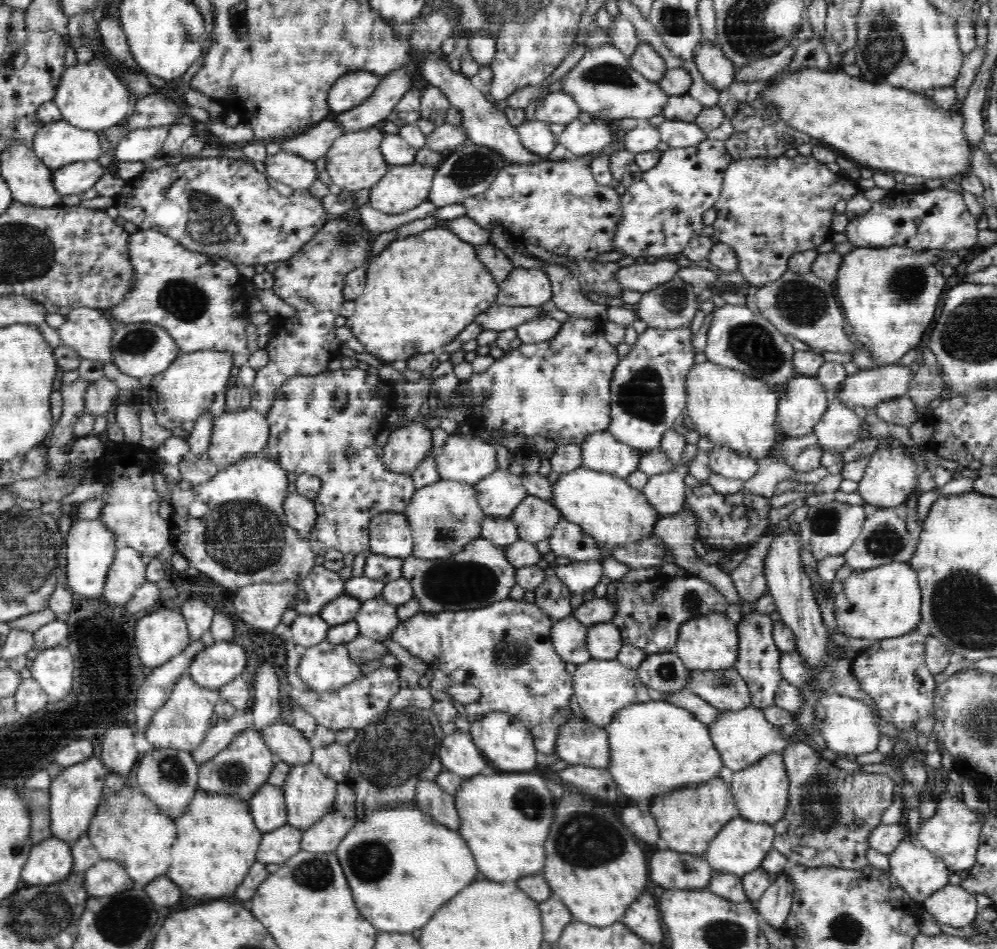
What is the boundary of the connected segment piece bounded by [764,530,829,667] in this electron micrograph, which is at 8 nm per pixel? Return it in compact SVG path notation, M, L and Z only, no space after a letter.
M786 530L776 540L769 544L768 554L765 555L764 574L767 587L772 598L775 600L776 610L780 613L783 623L792 629L796 639L796 652L816 667L817 664L826 664L829 660L827 651L827 640L829 632L822 621L819 604L816 603L812 593L811 578L804 570L803 559L800 558L800 538L796 532Z

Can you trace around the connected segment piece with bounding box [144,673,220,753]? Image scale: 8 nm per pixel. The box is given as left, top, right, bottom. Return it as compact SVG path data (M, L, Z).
M187 673L180 678L178 683L174 684L174 690L164 706L152 715L152 720L144 732L146 740L151 744L151 748L194 752L207 737L208 730L211 729L211 716L214 714L215 704L219 700L218 691L197 685Z

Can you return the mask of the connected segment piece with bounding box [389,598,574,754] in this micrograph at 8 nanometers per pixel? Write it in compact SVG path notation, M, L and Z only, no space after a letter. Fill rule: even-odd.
M508 598L490 606L477 607L476 610L420 612L401 620L389 638L408 649L412 655L418 656L432 670L434 679L428 687L435 701L450 701L468 722L479 721L488 713L512 713L531 731L537 752L554 754L559 729L573 714L569 704L574 690L572 676L566 672L566 663L556 652L551 639L553 624L554 619L535 603ZM454 684L472 684L480 689L481 695L473 703L455 701L448 693L448 688Z

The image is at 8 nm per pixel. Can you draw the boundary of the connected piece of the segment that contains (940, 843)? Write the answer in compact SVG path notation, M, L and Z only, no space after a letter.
M956 793L948 796L948 820L920 820L919 832L910 840L921 844L941 858L950 871L970 871L976 865L976 854L979 852L981 823L978 814L966 807L964 801L956 799Z

